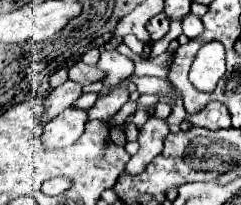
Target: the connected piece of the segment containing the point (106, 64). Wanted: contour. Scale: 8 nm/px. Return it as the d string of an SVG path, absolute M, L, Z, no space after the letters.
M103 50L101 52L101 60L99 60L97 66L107 72L107 78L103 80L105 88L103 88L103 92L99 96L107 96L109 94L109 86L119 84L129 74L133 74L133 60L129 60L127 56L121 56L115 50Z

